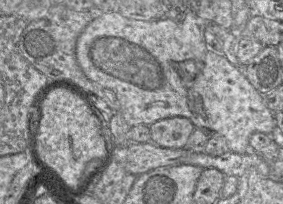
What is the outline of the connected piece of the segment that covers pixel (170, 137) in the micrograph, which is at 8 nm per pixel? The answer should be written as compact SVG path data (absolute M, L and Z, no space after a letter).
M186 117L164 118L150 125L150 141L165 148L184 148L194 128Z

